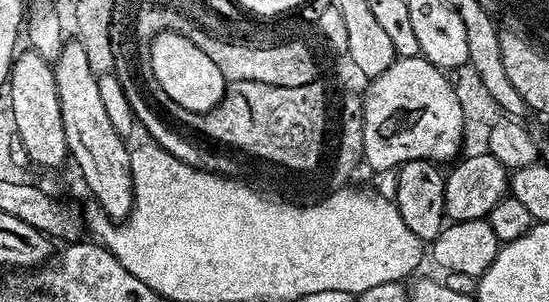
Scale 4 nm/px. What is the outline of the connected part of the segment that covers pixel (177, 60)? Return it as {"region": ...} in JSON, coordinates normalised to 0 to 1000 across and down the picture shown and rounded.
{"region":[[[299,103],[284,119],[268,159],[266,209],[281,228],[281,255],[288,255],[288,281],[302,295],[302,321],[310,334],[324,334],[332,361],[346,361],[353,374],[388,368],[408,325],[412,265],[408,245],[362,162],[362,146],[326,116],[321,106]]]}

